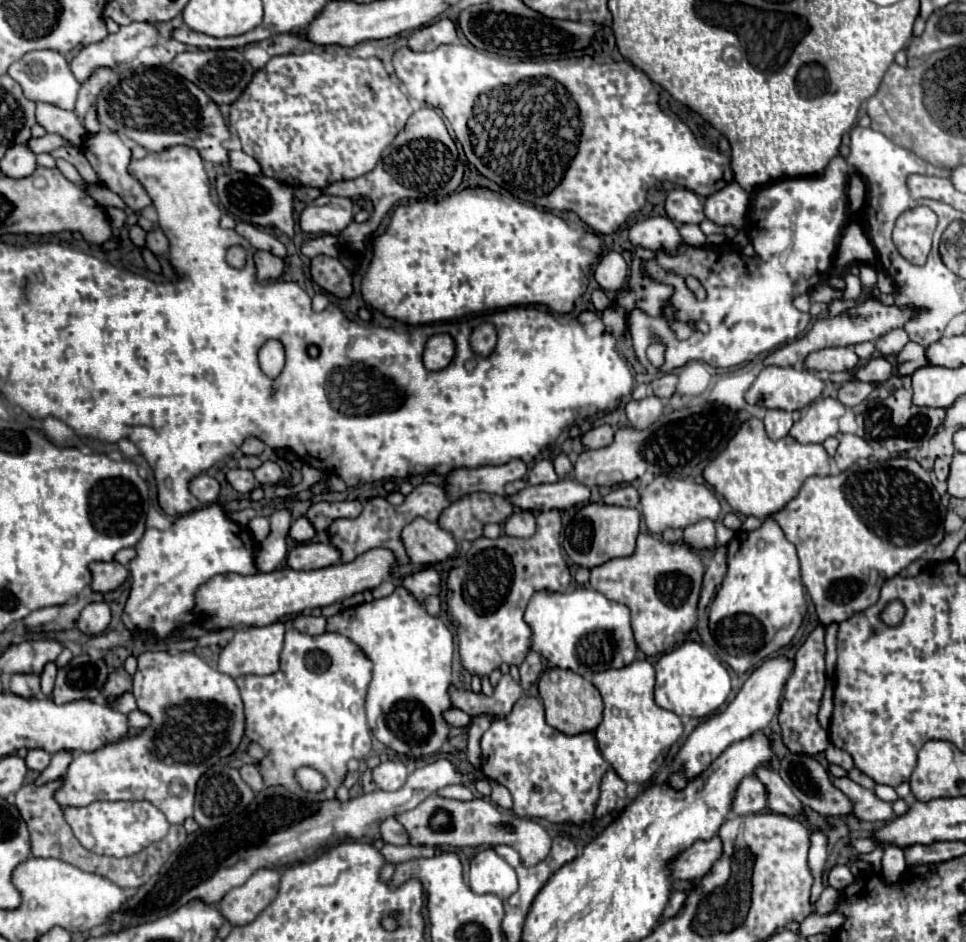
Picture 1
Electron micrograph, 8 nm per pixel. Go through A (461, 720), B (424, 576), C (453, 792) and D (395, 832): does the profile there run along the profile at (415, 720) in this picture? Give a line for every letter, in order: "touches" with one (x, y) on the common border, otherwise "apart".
A: touches (443, 717)
B: touches (411, 592)
C: apart
D: apart

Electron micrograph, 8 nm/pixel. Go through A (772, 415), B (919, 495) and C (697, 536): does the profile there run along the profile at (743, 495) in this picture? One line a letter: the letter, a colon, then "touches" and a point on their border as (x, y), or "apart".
A: touches (768, 435)
B: touches (798, 491)
C: apart

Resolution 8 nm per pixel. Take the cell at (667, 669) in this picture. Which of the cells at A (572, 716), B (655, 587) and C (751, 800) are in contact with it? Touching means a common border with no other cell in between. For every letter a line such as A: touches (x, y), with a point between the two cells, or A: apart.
A: apart
B: touches (670, 650)
C: apart

